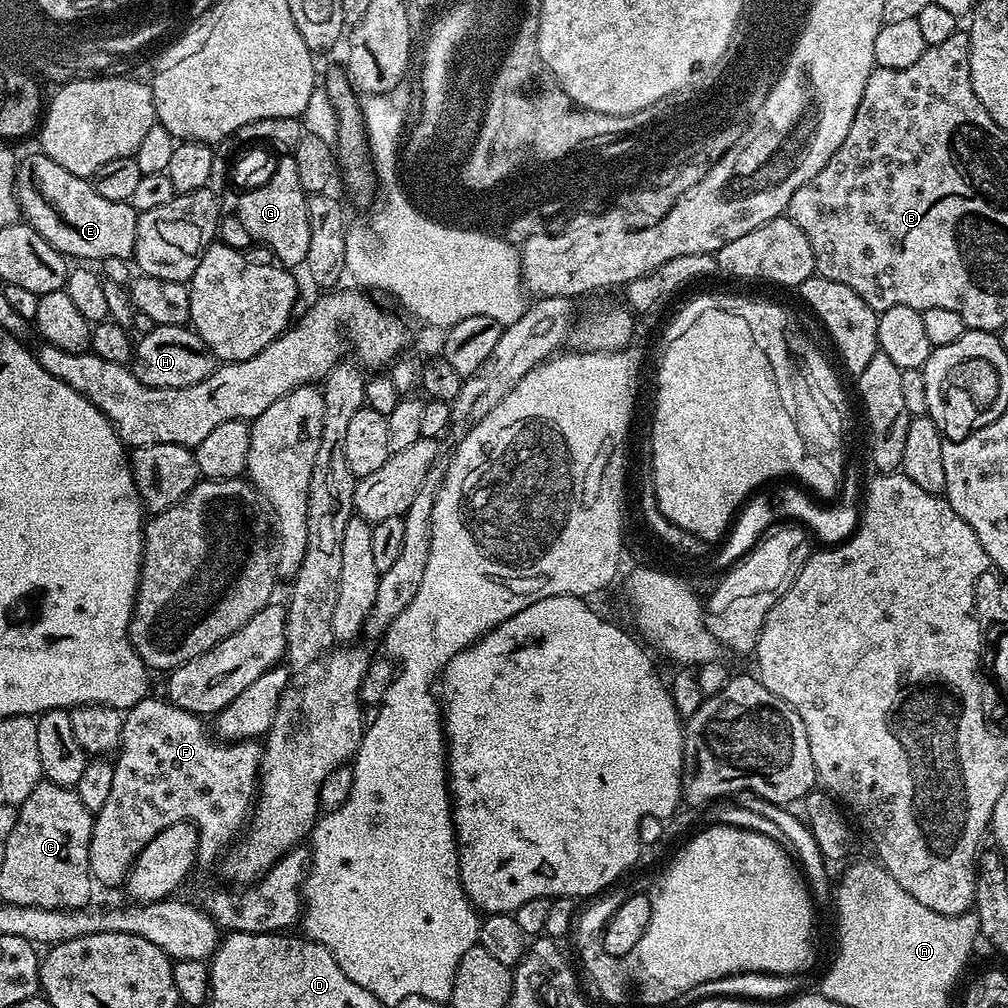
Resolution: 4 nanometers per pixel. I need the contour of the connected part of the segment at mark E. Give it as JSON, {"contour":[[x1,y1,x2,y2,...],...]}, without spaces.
{"contour":[[39,150,33,152,33,156,19,161,16,170,16,200,26,223,66,258,77,256,80,262,99,262,106,258,131,261,138,215,131,203,102,198,91,179,70,174,70,170,58,166,58,162]]}

